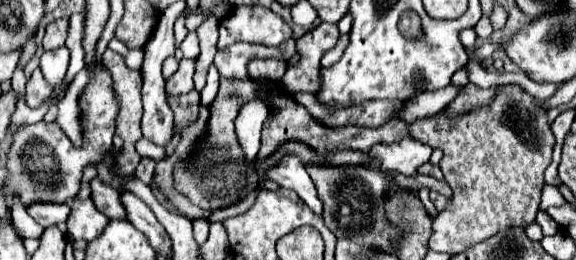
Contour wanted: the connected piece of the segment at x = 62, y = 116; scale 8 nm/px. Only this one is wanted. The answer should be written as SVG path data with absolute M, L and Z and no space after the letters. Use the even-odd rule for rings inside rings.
M80 70L58 104L56 122L76 147L82 145L81 128L78 120L78 98L86 84L88 84L88 72Z

